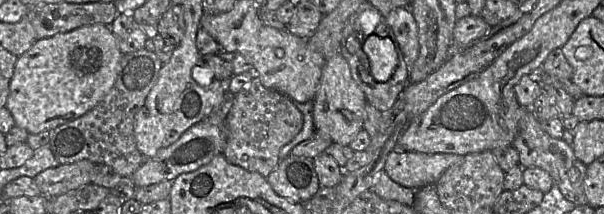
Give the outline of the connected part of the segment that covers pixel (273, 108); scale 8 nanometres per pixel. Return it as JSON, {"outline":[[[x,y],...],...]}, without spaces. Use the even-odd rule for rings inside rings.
{"outline":[[[255,76],[235,95],[226,118],[223,154],[229,163],[267,178],[280,161],[281,148],[301,131],[303,122],[303,114],[289,97],[264,87]]]}

